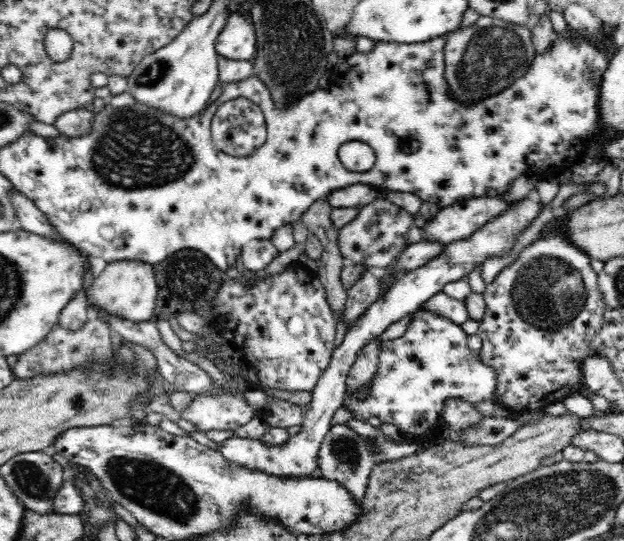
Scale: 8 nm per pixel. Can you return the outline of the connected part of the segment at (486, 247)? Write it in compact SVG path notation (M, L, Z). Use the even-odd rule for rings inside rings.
M529 196L513 201L511 208L503 212L501 216L495 216L483 227L477 229L468 239L458 240L449 243L444 251L432 258L426 265L399 277L397 284L389 288L377 300L367 307L366 313L359 317L352 327L346 330L340 346L334 350L329 366L317 381L311 391L311 401L307 412L303 414L303 422L298 433L291 435L282 445L267 445L259 439L249 439L241 437L231 437L222 443L217 443L217 449L231 464L244 466L257 472L264 472L269 476L292 476L293 478L305 478L315 472L318 466L318 452L323 439L332 427L331 420L335 411L343 405L346 394L346 378L349 369L359 356L359 350L375 340L390 324L399 322L407 314L413 314L423 302L428 302L430 298L441 291L445 284L462 280L463 276L468 276L473 272L477 264L482 264L489 256L503 256L507 254L519 240L522 232L528 228L540 214L540 201Z

